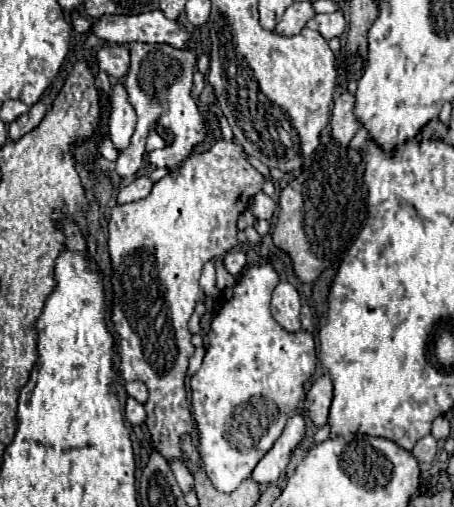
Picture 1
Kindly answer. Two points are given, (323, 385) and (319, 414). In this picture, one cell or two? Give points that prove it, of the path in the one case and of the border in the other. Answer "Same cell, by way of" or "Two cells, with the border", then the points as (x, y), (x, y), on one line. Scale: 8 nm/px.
Same cell, by way of (320, 398)

